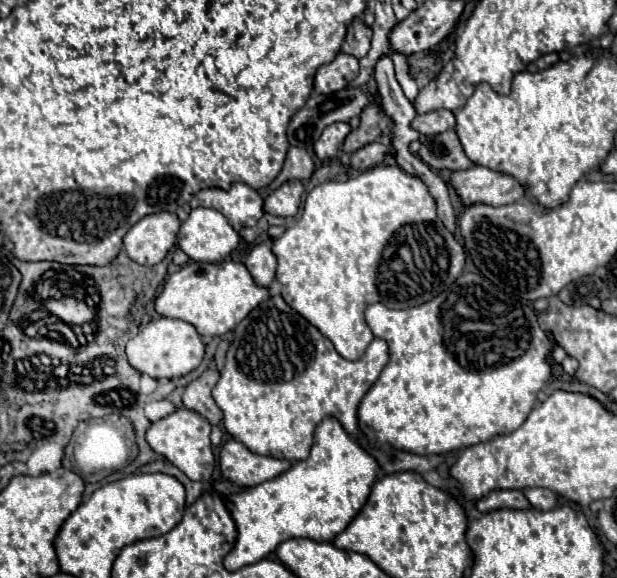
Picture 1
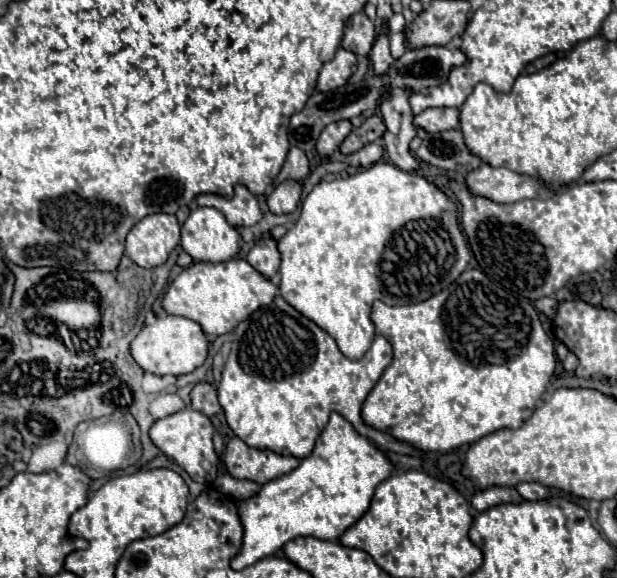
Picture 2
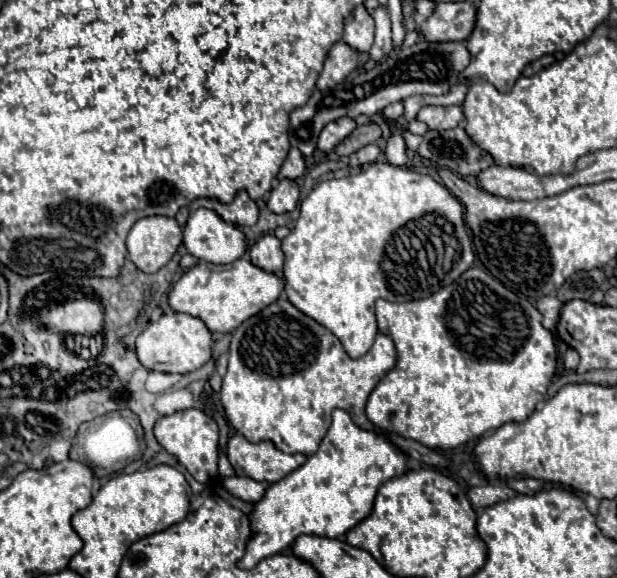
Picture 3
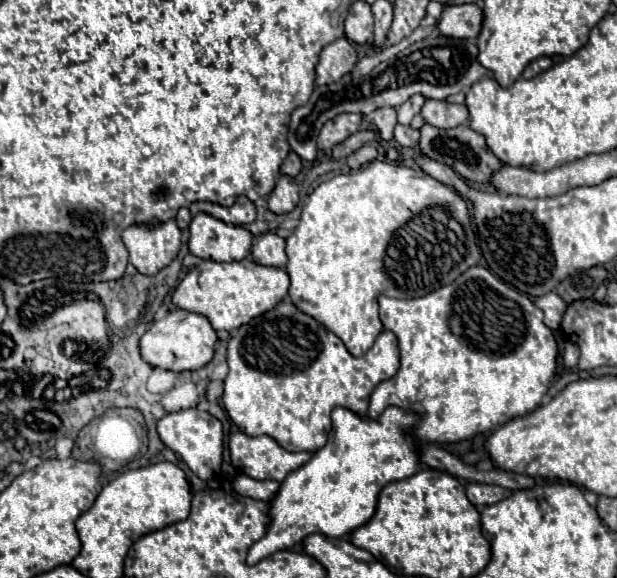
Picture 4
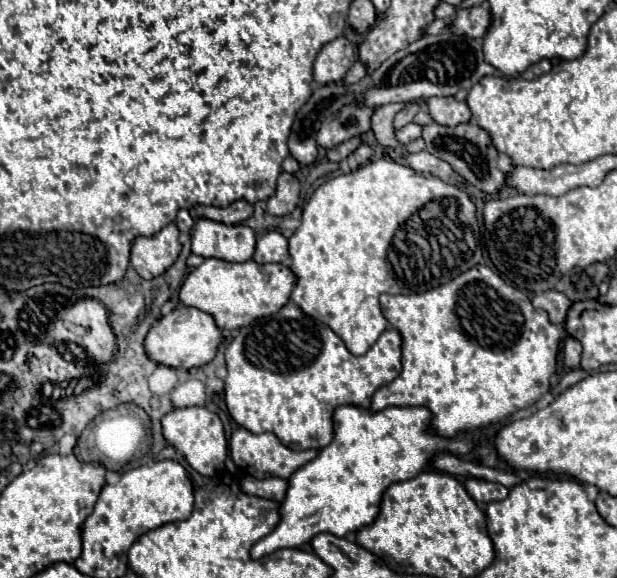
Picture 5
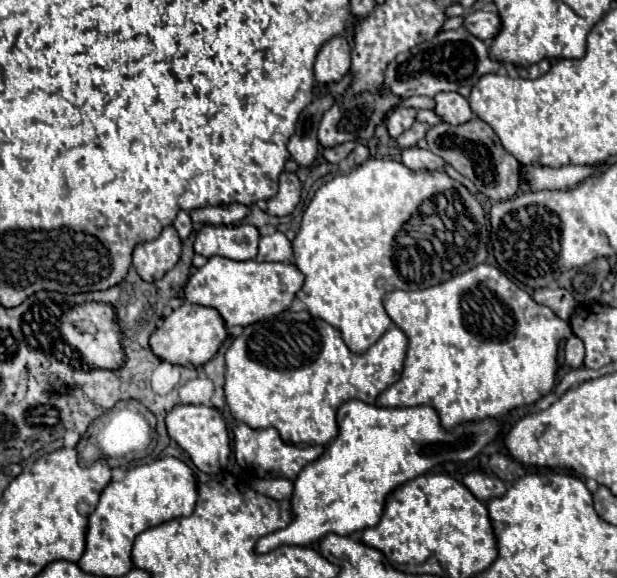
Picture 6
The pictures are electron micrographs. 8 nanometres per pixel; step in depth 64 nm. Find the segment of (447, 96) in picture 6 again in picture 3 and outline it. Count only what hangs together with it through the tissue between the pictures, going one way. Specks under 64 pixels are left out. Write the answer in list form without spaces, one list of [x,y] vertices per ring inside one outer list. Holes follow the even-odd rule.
[[[424,106],[418,112],[418,120],[426,122],[430,130],[450,130],[464,122],[464,112],[460,106]]]

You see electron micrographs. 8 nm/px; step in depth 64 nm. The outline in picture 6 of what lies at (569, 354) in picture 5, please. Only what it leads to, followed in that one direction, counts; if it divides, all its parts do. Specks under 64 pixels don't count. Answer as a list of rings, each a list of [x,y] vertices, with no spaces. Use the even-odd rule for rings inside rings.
[[[570,336],[566,346],[564,346],[564,352],[566,352],[566,364],[570,368],[580,368],[582,362],[584,362],[584,344],[578,336]]]

